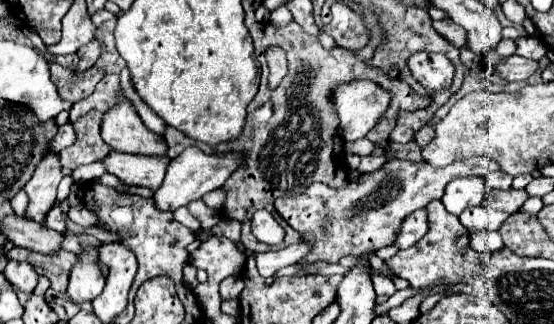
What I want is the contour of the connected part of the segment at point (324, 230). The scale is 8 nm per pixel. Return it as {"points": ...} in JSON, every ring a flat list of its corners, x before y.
{"points":[[473,156,457,160,445,168,429,166,427,162,409,160,387,160,381,170,363,174,357,182,347,188,329,188,327,184,313,182,303,194,291,198,277,198,275,210,289,222,291,228,299,230,305,240,313,242,313,252,303,262,337,262,345,254,365,254,369,250,379,250,393,244,399,224,413,210,425,208,431,200,439,200,447,182,461,176,487,176,497,170,499,164,487,156]]}

